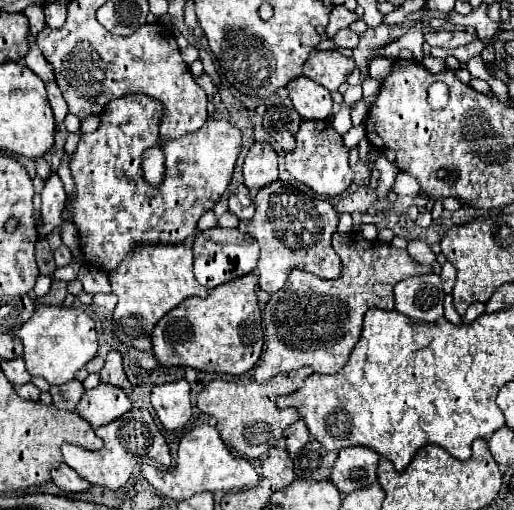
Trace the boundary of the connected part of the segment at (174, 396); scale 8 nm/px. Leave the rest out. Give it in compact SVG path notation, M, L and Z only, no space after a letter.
M185 379L153 385L151 405L165 429L181 429L191 419L193 407L189 399L189 383Z

